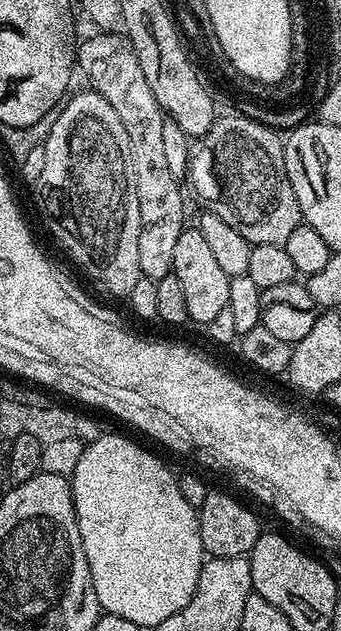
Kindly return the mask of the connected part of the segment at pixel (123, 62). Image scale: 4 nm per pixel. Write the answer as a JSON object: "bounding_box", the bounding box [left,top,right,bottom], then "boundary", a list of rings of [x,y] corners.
{"bounding_box":[77,33,185,281],"boundary":[[[94,33],[77,47],[77,67],[87,74],[90,90],[96,91],[113,110],[117,118],[125,125],[129,133],[129,153],[133,161],[133,181],[137,185],[137,209],[141,209],[141,233],[137,233],[137,265],[142,278],[158,281],[171,274],[173,249],[177,246],[177,237],[181,237],[185,226],[183,220],[183,191],[180,180],[169,171],[164,156],[164,140],[161,134],[165,120],[153,89],[149,89],[149,80],[133,53],[133,45],[126,34]]]}

